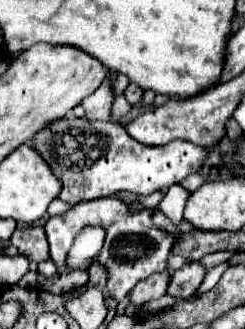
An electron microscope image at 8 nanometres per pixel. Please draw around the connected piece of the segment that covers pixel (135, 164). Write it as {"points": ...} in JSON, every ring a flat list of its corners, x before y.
{"points":[[72,114,44,126,32,136,30,146,38,150,44,162,52,168,52,174,60,178,62,190,58,198,68,204,114,196,118,192,148,196,156,190,166,190,198,172,208,154,206,148,186,140,174,140,166,146,144,146,134,138,128,138,128,132,118,122,90,120,86,116,76,118]]}

